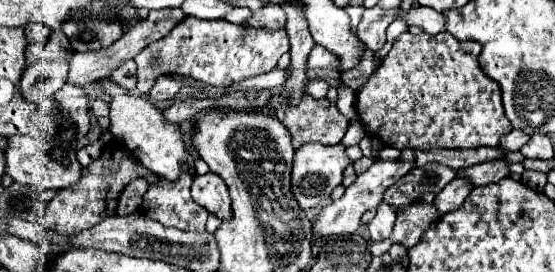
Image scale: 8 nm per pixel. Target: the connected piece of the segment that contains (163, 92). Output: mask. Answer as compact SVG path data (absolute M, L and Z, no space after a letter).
M163 75L163 77L159 77L159 79L155 81L155 85L149 89L149 99L151 99L153 103L171 101L179 89L181 89L181 83L179 83L177 79Z

